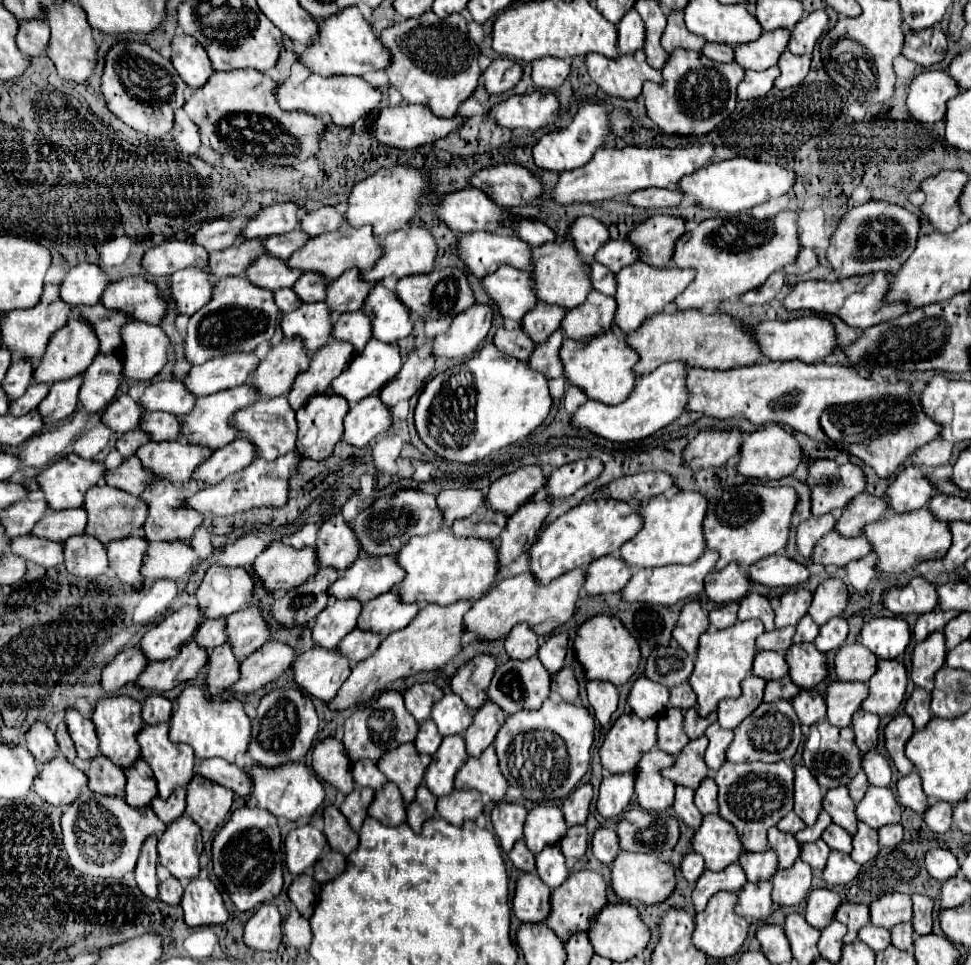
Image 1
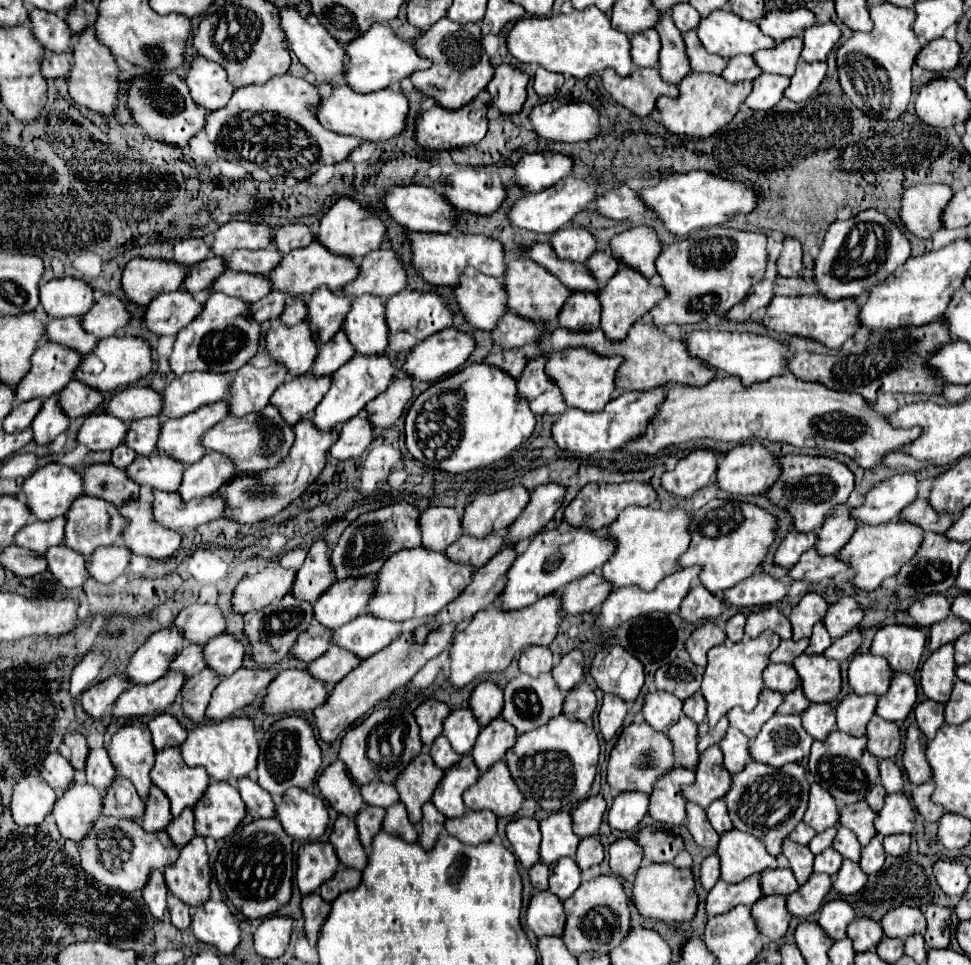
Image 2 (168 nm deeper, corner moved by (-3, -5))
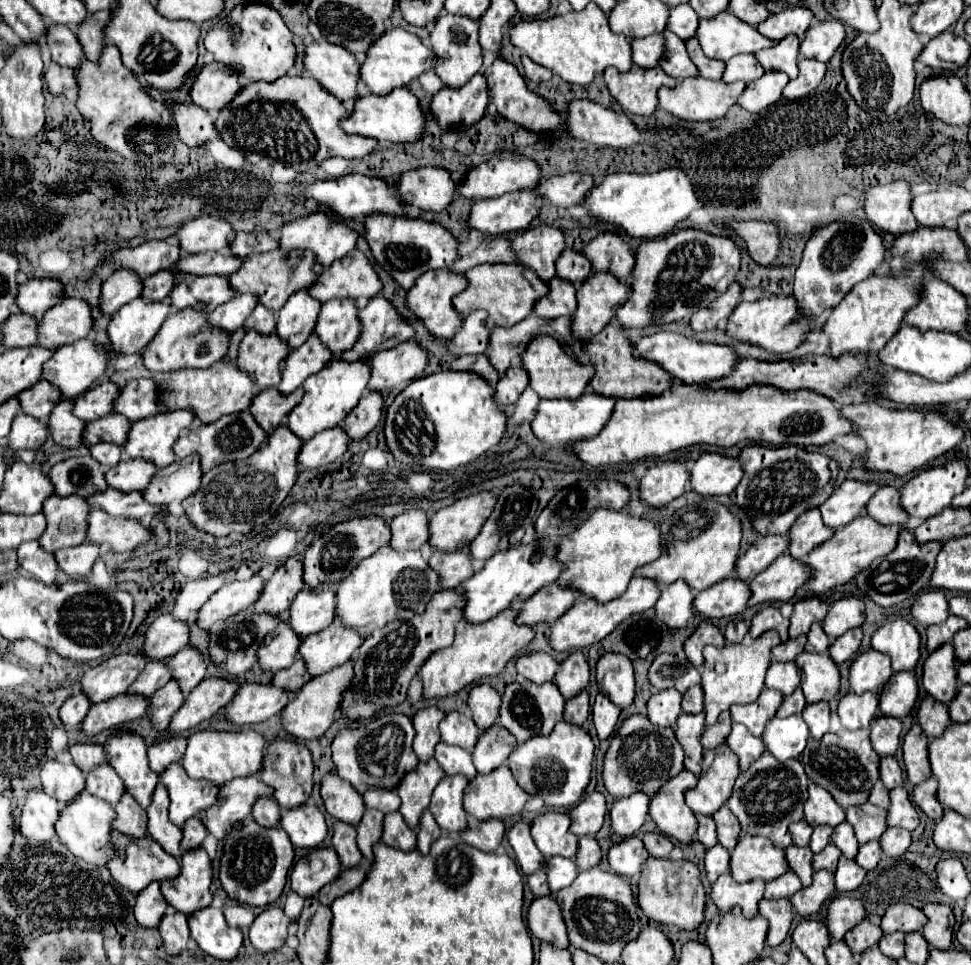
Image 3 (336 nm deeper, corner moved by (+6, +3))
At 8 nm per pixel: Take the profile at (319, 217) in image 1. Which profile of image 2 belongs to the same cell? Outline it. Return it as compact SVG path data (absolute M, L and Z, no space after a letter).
M284 224L272 234L272 244L278 248L280 254L286 254L296 248L306 248L312 242L314 236L310 236L310 228L302 224Z

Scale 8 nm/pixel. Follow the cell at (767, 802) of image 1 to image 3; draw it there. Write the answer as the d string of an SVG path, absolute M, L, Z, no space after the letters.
M763 752L749 770L739 772L733 796L729 796L727 806L737 816L743 834L765 836L777 844L777 848L791 846L791 834L787 830L789 824L803 820L803 802L807 800L809 778L801 768L801 762L791 758L787 762L777 762L773 754Z

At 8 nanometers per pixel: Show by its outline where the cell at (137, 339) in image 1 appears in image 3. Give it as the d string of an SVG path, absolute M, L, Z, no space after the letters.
M89 338L77 340L73 344L65 344L65 346L57 348L53 352L51 360L47 360L43 364L43 380L49 380L51 384L55 384L63 396L79 396L85 390L89 390L101 378L101 374L107 372L111 356L113 356L113 352L109 352L105 348L97 348L97 344Z

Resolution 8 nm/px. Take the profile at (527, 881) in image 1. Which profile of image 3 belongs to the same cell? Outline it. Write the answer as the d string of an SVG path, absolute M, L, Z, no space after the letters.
M539 896L527 910L529 932L545 942L555 942L559 948L567 948L567 930L561 916L561 906L555 896Z

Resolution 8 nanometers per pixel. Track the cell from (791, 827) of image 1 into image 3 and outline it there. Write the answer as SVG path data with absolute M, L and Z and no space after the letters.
M799 820L797 824L791 824L791 826L789 826L789 832L791 832L791 836L793 836L793 844L795 844L795 846L807 846L813 828L811 828L805 820Z

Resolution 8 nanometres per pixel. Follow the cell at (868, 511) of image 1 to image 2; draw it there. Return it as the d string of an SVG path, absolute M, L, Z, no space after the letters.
M840 504L838 508L832 508L832 512L824 518L822 526L818 528L816 536L816 552L820 556L830 556L830 554L838 554L846 540L850 540L850 536L854 534L854 524L850 524L850 516L846 516L846 512L850 512L848 504Z

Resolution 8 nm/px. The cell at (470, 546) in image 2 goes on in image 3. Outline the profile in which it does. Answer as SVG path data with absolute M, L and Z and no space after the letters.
M469 548L461 552L433 552L429 566L441 576L441 588L457 588L473 574L473 560L469 560Z

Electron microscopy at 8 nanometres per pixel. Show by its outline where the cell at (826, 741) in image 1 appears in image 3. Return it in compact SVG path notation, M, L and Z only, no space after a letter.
M841 730L839 734L827 732L821 740L809 738L801 754L801 764L809 780L823 786L841 808L863 804L879 780L879 754L871 748L869 730Z

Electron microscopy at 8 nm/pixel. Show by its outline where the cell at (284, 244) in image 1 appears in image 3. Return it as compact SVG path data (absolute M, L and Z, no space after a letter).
M203 252L203 254L183 256L175 268L181 274L197 274L197 276L221 274L221 276L229 276L229 272L237 272L237 266L241 266L241 260L237 260L237 256L233 256L233 254L223 256L221 252Z

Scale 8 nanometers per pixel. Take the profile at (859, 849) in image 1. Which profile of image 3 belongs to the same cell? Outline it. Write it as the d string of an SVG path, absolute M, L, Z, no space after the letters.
M871 840L869 844L861 844L859 846L859 852L855 856L855 862L861 868L865 868L865 870L873 870L877 866L879 858L881 858L881 846L879 846L877 840Z

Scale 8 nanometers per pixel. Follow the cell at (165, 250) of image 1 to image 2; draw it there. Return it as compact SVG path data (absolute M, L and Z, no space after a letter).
M134 258L126 264L122 274L124 300L136 306L146 306L154 296L178 290L186 270L188 268L178 264L166 264L166 260Z

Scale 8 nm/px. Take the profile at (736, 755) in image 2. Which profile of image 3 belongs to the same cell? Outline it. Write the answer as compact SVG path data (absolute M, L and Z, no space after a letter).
M733 724L725 742L735 752L735 756L739 758L741 770L749 768L749 764L765 752L765 744L761 742L761 738L755 738L753 734L749 734L749 730L743 724Z

